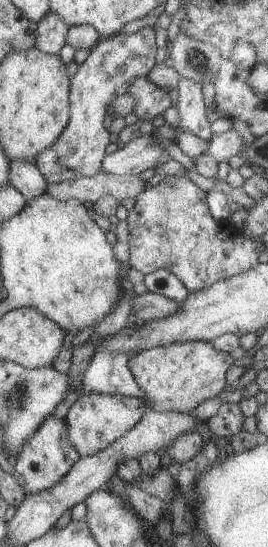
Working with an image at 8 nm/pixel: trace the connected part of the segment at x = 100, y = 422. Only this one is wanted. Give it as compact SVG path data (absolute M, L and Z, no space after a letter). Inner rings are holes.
M85 394L73 403L66 421L69 440L81 457L89 456L107 448L115 440L127 434L149 409L146 400L113 394Z

